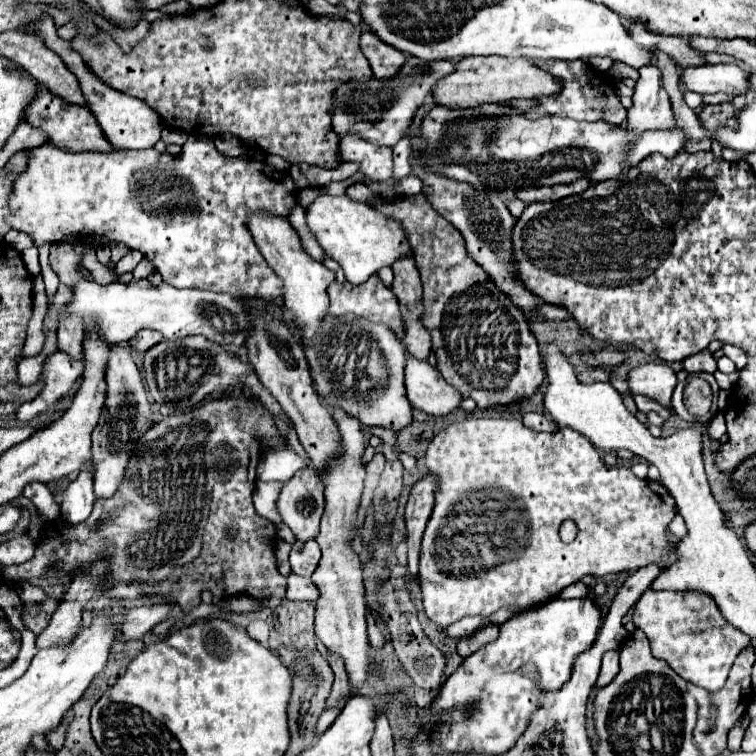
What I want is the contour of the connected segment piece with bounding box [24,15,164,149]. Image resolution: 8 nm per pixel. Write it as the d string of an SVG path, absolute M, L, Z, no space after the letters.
M48 15L42 17L34 27L24 27L24 29L40 33L44 37L44 43L52 51L56 51L62 57L62 61L66 63L66 67L80 79L80 89L84 93L84 99L86 99L90 111L94 113L96 121L100 123L100 129L102 129L104 137L108 139L108 143L112 143L114 149L148 149L148 147L154 147L160 141L160 133L164 129L164 123L160 121L160 115L156 115L156 111L148 109L148 105L144 105L144 101L140 101L132 95L114 91L108 85L104 85L98 77L94 77L88 71L88 67L84 65L84 61L80 59L80 55L76 51L72 51L70 41L64 41L64 39L58 37L56 25Z

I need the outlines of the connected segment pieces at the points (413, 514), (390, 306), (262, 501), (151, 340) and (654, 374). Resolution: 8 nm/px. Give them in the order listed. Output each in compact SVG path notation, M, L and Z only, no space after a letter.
M426 475L420 479L412 491L410 499L406 503L406 529L408 529L408 573L410 577L418 579L418 557L420 557L420 541L424 527L430 519L432 507L434 507L434 493L436 493L436 481L434 475Z
M372 275L362 285L352 285L350 281L344 283L330 283L328 287L330 297L330 315L346 315L354 313L356 317L364 317L368 321L386 323L396 335L404 335L402 331L402 315L398 309L396 295L388 289L378 275Z
M258 481L256 489L254 489L256 513L260 513L262 517L266 517L268 521L272 521L276 525L282 523L282 517L276 509L276 497L280 493L280 485L282 483L262 483L262 481Z
M144 329L144 331L140 331L136 337L132 337L128 343L130 343L130 347L132 347L134 351L146 353L150 347L158 345L162 339L164 339L162 333L156 333L156 331L152 331L152 329Z
M666 363L638 365L630 371L628 383L634 393L652 397L662 407L672 409L672 393L678 385L678 379L670 365L666 365Z

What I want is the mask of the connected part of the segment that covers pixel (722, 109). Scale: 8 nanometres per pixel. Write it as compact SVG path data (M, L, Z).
M722 103L722 105L704 105L700 111L696 111L698 119L708 131L716 131L720 127L736 129L736 109L732 103Z

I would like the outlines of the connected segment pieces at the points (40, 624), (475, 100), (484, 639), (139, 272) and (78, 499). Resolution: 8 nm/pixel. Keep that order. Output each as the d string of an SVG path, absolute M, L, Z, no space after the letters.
M52 599L44 603L24 603L24 611L22 611L24 627L30 629L34 635L40 635L48 627L48 621L56 611L56 607L58 607L58 601L52 601Z
M464 57L456 63L454 73L446 75L432 87L432 97L434 105L444 105L448 109L470 109L482 103L536 99L540 95L552 95L556 91L560 91L560 83L556 83L554 77L550 77L524 57Z
M488 623L484 625L484 629L480 629L480 645L486 645L490 641L494 641L498 637L498 625L496 623Z
M144 257L133 271L134 279L147 278L154 271L151 261Z
M88 467L80 469L78 479L72 481L64 491L62 501L62 515L70 523L80 523L90 517L94 507L96 495L94 495L94 475Z

